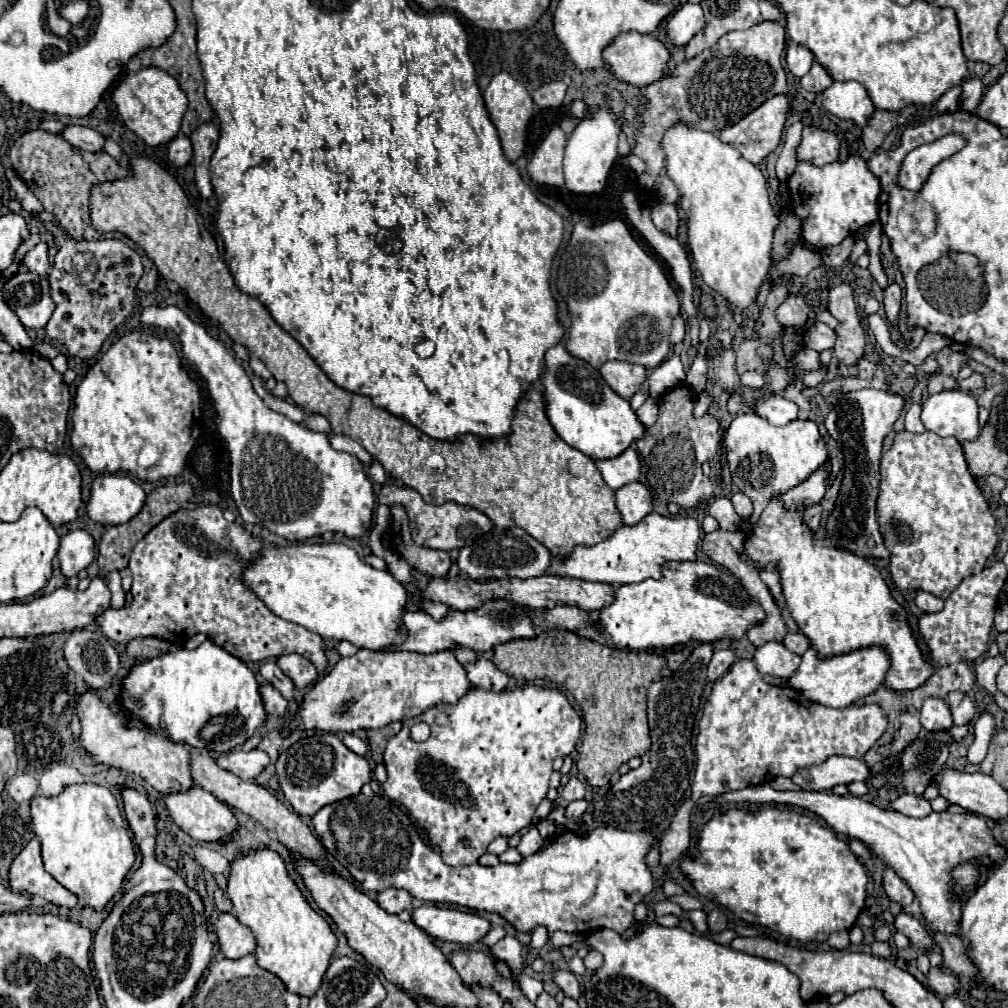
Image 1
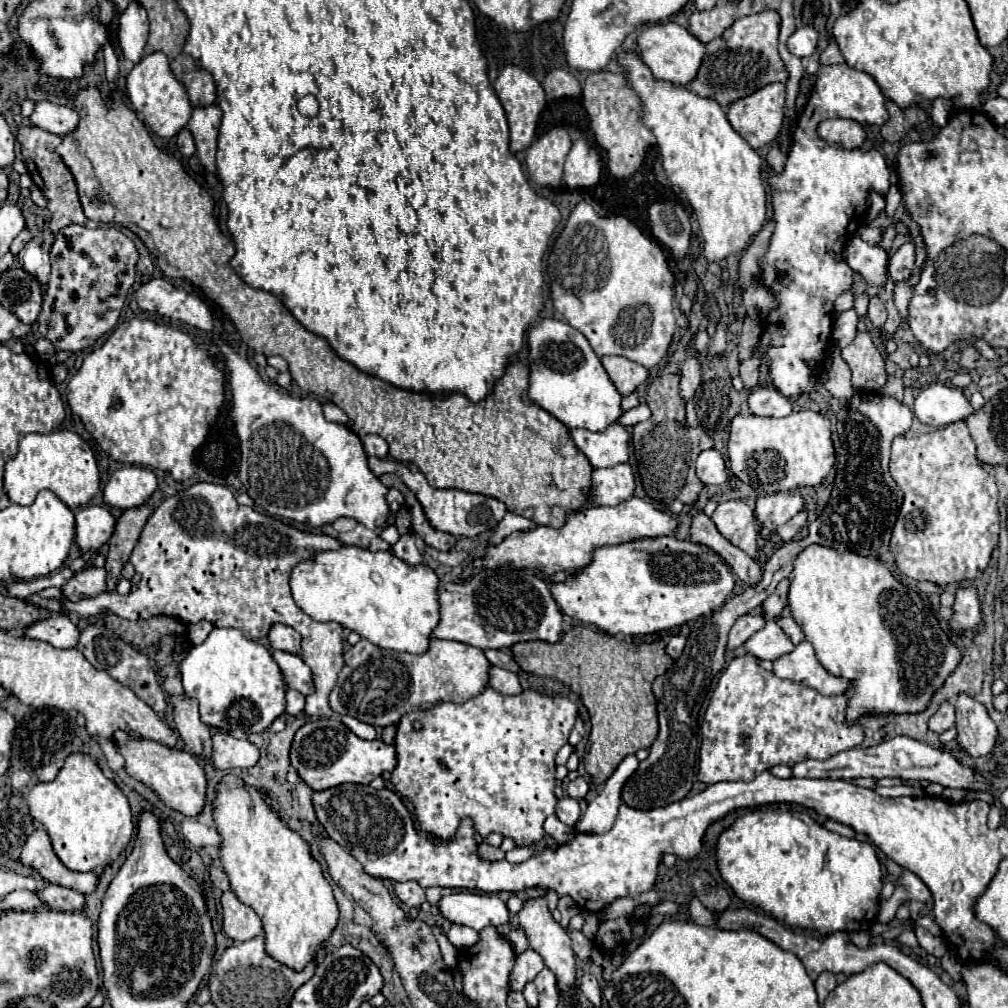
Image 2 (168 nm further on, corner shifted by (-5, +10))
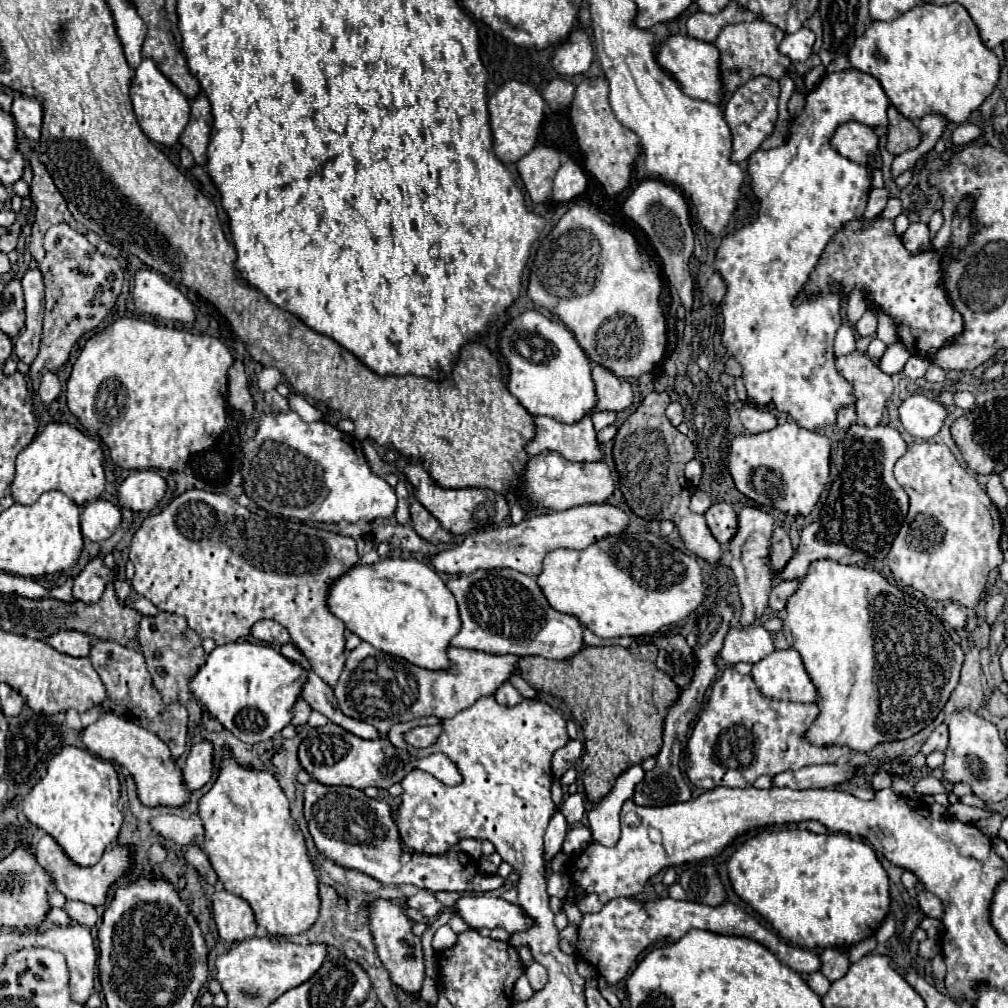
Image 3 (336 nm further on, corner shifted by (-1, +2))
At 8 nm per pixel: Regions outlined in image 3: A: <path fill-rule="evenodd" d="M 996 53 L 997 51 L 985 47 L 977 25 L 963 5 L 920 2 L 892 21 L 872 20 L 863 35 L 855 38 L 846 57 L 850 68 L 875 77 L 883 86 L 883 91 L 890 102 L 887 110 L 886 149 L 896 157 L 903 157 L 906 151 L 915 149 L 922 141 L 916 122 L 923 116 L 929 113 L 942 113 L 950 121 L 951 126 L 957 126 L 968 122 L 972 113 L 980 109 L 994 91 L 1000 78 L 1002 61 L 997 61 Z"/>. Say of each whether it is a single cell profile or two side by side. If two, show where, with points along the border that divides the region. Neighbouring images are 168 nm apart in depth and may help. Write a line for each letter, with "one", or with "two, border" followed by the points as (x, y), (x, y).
A: two, border (890, 105), (892, 104), (904, 116), (915, 122)

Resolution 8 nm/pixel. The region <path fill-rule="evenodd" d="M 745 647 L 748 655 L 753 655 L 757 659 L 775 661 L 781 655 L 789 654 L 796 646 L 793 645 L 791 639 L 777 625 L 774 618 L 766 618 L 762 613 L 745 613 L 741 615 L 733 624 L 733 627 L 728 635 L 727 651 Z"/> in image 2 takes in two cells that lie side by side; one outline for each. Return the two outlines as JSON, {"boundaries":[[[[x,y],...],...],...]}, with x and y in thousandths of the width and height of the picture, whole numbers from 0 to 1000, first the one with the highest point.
{"boundaries":[[[[739,608],[727,619],[722,630],[721,646],[737,641],[739,636],[760,620],[761,613],[756,608]]],[[[762,613],[760,620],[745,630],[739,639],[739,646],[751,654],[769,656],[775,650],[783,649],[790,641],[771,620],[768,613]]]]}

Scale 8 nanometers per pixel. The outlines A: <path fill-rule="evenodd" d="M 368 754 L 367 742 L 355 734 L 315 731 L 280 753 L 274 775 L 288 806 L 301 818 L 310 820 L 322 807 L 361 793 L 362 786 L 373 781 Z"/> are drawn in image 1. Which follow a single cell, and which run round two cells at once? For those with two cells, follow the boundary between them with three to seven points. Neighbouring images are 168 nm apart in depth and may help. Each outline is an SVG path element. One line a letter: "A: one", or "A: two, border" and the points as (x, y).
A: two, border (341, 735), (340, 739), (351, 750), (367, 757)

